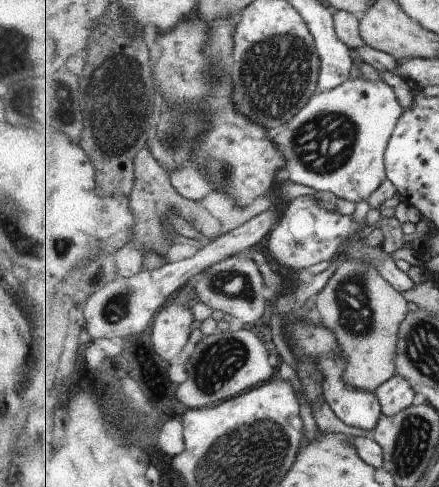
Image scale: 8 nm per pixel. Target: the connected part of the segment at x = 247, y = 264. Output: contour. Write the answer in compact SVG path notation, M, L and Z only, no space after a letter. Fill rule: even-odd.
M233 255L218 263L213 263L213 266L199 273L194 279L196 280L194 292L198 295L199 301L210 306L215 313L231 314L233 317L239 318L244 324L250 323L250 325L263 316L265 297L261 296L260 291L265 290L266 281L260 271L258 259L241 258L241 256Z

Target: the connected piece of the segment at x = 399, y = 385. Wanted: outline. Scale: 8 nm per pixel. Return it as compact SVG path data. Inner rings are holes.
M399 373L393 375L376 390L382 404L382 412L393 416L409 408L415 400L415 391L410 380Z

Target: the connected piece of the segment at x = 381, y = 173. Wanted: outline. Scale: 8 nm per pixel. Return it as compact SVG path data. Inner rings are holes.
M351 77L344 85L333 90L315 93L299 116L295 116L295 120L291 120L291 124L287 124L287 128L273 138L288 160L284 170L288 172L289 181L318 191L332 192L352 203L367 200L388 179L386 150L405 111L394 88L383 80L368 81L363 77Z

